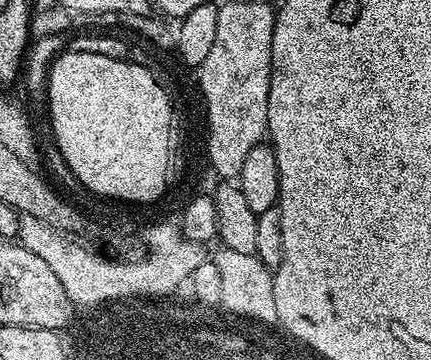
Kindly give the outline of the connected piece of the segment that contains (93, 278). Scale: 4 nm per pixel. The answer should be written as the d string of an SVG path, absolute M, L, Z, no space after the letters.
M28 216L24 226L19 226L17 241L28 248L28 252L36 252L48 268L52 268L56 280L64 284L64 292L69 291L70 295L78 298L78 302L102 302L102 298L116 298L123 294L157 294L159 299L166 300L169 294L177 292L176 284L180 283L182 278L186 280L193 279L196 268L200 268L202 262L207 261L208 254L205 254L203 243L193 242L183 236L181 229L170 222L158 222L155 226L147 225L144 230L144 241L150 247L150 253L147 261L133 262L133 265L115 265L114 262L106 263L102 258L94 258L94 254L82 254L74 242L66 242L66 238L58 238L54 234L56 228L46 230L46 224Z

